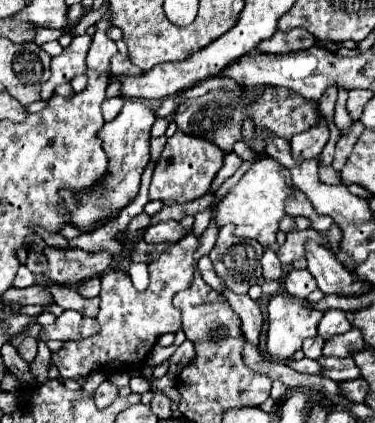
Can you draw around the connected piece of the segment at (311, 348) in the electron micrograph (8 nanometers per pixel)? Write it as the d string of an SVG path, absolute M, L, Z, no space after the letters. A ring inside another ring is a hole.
M316 336L316 338L308 338L308 340L304 340L302 350L304 350L304 354L306 354L308 358L318 360L318 358L322 356L322 346L324 346L324 338L322 338L322 336Z

